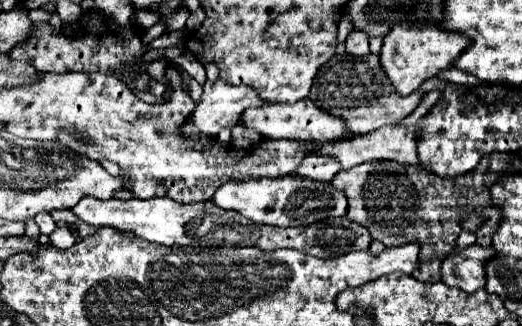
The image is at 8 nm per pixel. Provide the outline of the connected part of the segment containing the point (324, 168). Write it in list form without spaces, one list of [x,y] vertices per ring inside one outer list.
[[[312,154],[308,156],[308,176],[312,176],[312,180],[332,180],[342,168],[340,162],[334,156],[322,156],[322,154]]]

